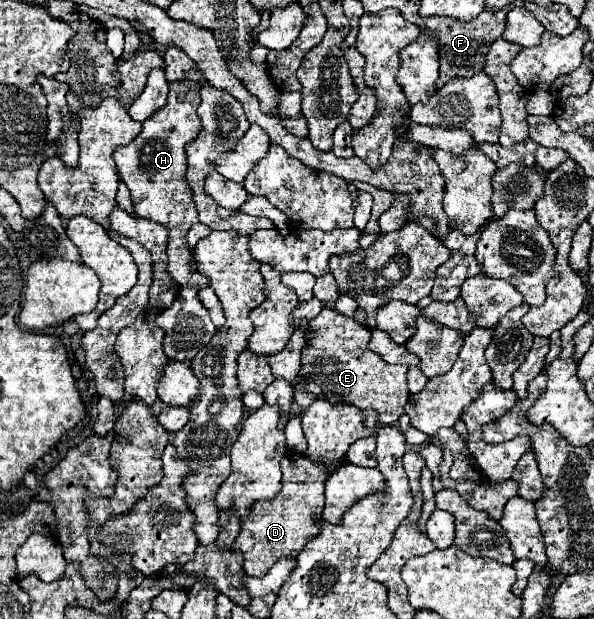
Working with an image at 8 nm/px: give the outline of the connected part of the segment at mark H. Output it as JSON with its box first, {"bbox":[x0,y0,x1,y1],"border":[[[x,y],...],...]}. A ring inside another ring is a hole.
{"bbox":[114,64,208,288],"border":[[[194,64],[184,74],[184,80],[170,82],[168,100],[148,120],[142,122],[142,132],[128,144],[114,152],[114,162],[120,180],[132,194],[132,208],[136,216],[160,222],[168,230],[168,274],[180,286],[208,288],[208,276],[200,274],[192,264],[192,250],[186,244],[186,234],[198,222],[198,210],[192,200],[192,188],[186,182],[186,144],[196,140],[202,130],[202,120],[196,114],[200,104],[200,88],[206,84],[204,72]]]}

